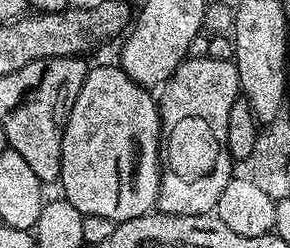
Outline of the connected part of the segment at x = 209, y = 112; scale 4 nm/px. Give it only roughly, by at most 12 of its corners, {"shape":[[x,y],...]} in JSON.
{"shape":[[187,56],[157,98],[157,212],[217,210],[238,66]]}

